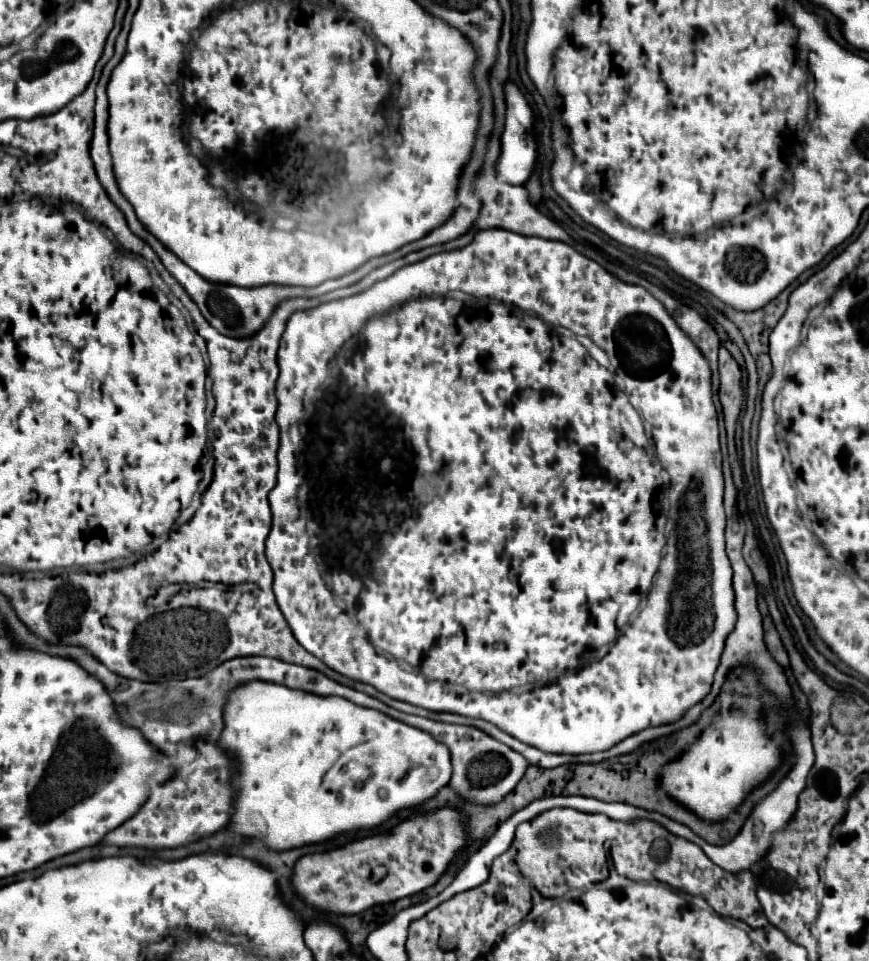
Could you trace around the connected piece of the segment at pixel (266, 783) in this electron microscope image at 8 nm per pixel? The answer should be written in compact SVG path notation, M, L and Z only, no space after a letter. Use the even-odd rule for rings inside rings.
M248 682L248 684L242 684L240 688L236 688L236 692L230 694L230 698L226 702L226 708L224 708L224 732L220 736L220 746L224 750L228 750L234 756L234 760L238 762L238 772L234 774L234 780L232 780L234 788L236 788L236 796L234 796L234 808L236 808L236 812L234 812L232 822L230 822L228 828L232 832L236 832L236 834L258 838L258 840L262 840L272 850L290 850L290 848L298 848L298 846L304 846L304 844L314 844L314 842L330 840L332 836L336 836L340 832L352 832L352 830L360 830L360 828L374 828L374 826L386 822L394 812L398 812L402 808L418 806L424 800L432 798L452 778L450 750L448 750L446 744L434 740L432 734L428 734L424 730L418 730L414 726L408 726L408 724L404 724L400 720L394 720L394 718L390 718L390 716L386 716L382 712L370 710L370 708L360 708L360 706L356 706L350 700L344 700L340 696L332 696L332 698L312 696L312 694L296 692L296 690L278 686L278 684ZM372 764L374 764L372 776L368 776L368 778L356 776L356 774L360 774L360 770L364 770L362 766L372 766ZM350 780L360 780L360 794L362 794L362 790L368 790L368 796L366 798L364 796L356 796L356 800L352 800L352 796L348 796L348 788L354 786L354 784L350 784Z

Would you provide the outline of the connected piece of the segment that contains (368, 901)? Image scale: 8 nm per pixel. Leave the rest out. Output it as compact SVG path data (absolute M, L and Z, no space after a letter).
M444 806L444 808L432 810L426 814L418 814L418 816L412 816L410 820L400 822L398 826L394 826L394 830L390 834L378 834L378 836L374 834L374 836L366 836L360 840L352 840L352 842L348 842L340 848L328 850L328 852L302 856L294 866L292 884L300 898L304 898L308 904L312 904L324 912L358 914L370 906L396 902L404 896L418 894L418 892L434 886L440 880L440 876L446 872L450 862L456 860L460 856L460 852L466 848L468 832L470 832L470 828L468 828L466 814L460 812L458 808Z

